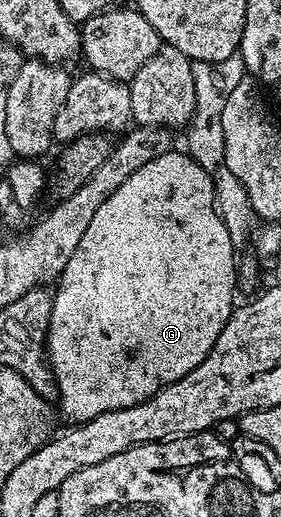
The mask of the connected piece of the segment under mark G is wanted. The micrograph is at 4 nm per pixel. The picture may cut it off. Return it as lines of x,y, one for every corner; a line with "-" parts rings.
171,149
171,150
169,150
169,151
167,151
167,152
166,152
166,153
164,153
164,154
163,154
163,155
162,155
162,156
160,156
160,157
156,157
156,159
155,159
155,160
152,160
152,161
150,161
150,162
149,162
149,163
148,163
148,164
146,164
146,165
143,165
143,166
141,166
141,167
140,167
140,169
138,169
138,170
137,170
137,171
135,171
135,172
134,172
134,173
132,173
132,175
131,175
131,176
130,176
130,177
128,177
128,179
127,179
127,180
126,180
126,181
124,181
124,185
120,185
120,187
119,187
119,188
118,188
118,189
116,189
116,191
115,191
115,192
114,192
114,193
112,193
112,195
111,195
111,196
110,196
110,197
108,197
108,199
107,199
107,200
105,200
105,201
104,201
104,203
103,203
103,204
102,204
102,205
100,205
100,209
98,209
98,210
96,210
96,213
95,213
95,214
93,214
93,218
92,218
92,221
90,221
90,222
89,222
89,224
88,224
88,229
86,229
86,230
85,230
85,232
84,232
84,237
82,237
82,238
81,238
81,240
80,240
80,243
79,243
79,245
78,245
78,246
76,246
76,251
75,251
75,253
73,253
73,255
72,255
72,257
70,257
70,258
69,258
69,260
68,260
68,265
66,265
66,266
64,266
64,271
63,271
63,273
62,273
62,275
61,275
61,276
59,276
59,278
58,278
58,279
57,279
57,280
56,280
56,286
55,286
55,287
54,287
54,288
53,288
53,291
52,291
52,294
53,294
53,297
54,297
54,304
53,304
53,305
52,305
52,317
51,317
51,318
50,318
50,324
49,324
49,325
48,325
48,337
47,337
47,338
46,338
46,353
47,353
47,356
48,356
48,366
49,366
49,368
50,368
50,370
51,370
51,371
53,371
53,373
54,373
54,377
55,377
55,379
57,379
57,380
58,380
58,397
57,397
57,400
56,400
56,403
57,403
57,406
58,406
58,407
59,407
59,408
60,408
60,411
61,411
61,407
60,407
60,406
62,406
62,411
63,411
63,413
64,413
64,414
66,414
66,415
67,415
67,417
68,417
68,418
70,418
70,420
69,420
69,422
70,422
70,423
71,423
71,424
74,424
74,425
77,425
77,424
79,424
79,423
87,423
87,422
88,422
88,421
89,421
89,419
91,419
91,418
92,418
92,417
96,417
96,416
97,416
97,415
99,415
99,414
100,414
100,413
104,413
104,412
105,412
105,411
115,411
115,410
116,410
116,409
128,409
128,408
129,408
129,407
135,407
135,406
136,406
136,405
137,405
137,403
143,403
143,401
144,401
144,400
146,400
146,399
150,399
150,398
151,398
151,397
152,397
152,396
154,396
154,394
155,394
155,393
156,393
156,392
158,392
158,390
159,390
159,389
160,389
160,388
161,388
161,387
167,387
167,385
169,385
169,384
170,384
170,383
176,383
176,382
178,382
178,380
179,380
179,379
183,379
183,378
184,378
184,377
185,377
185,376
186,376
186,374
188,374
188,372
189,372
189,371
191,371
191,370
192,370
192,369
196,369
196,365
200,365
200,361
204,361
204,357
205,357
205,356
206,356
206,355
207,355
207,353
209,353
209,351
210,351
210,350
211,350
211,349
212,349
212,345
216,345
216,337
220,337
220,329
224,329
224,325
225,325
225,324
226,324
226,323
227,323
227,322
228,322
228,320
230,320
230,312
231,312
231,311
233,311
233,310
234,310
234,309
235,309
235,307
236,307
236,300
235,300
235,301
234,301
234,279
235,279
235,283
236,283
236,263
235,263
235,267
234,267
234,252
236,252
236,246
235,246
235,245
234,245
234,243
233,243
233,241
232,241
232,237
230,237
230,236
229,236
229,231
228,231
228,229
227,229
227,228
226,228
226,227
225,227
225,223
224,223
224,221
223,221
223,220
222,220
222,219
221,219
221,214
220,214
220,213
219,213
219,212
218,212
218,207
217,207
217,205
216,205
216,203
215,203
215,199
214,199
214,189
213,189
213,182
212,182
212,181
211,181
211,179
210,179
210,174
209,174
209,173
208,173
208,172
205,172
205,171
204,171
204,169
202,169
202,168
201,168
201,167
200,167
200,165
198,165
198,164
197,164
197,162
196,162
196,160
194,160
194,159
193,159
193,158
192,158
192,157
191,157
191,156
190,156
190,154
187,154
187,153
183,153
183,152
182,152
182,151
181,151
181,153
180,153
180,152
178,152
178,151
177,151
177,149

